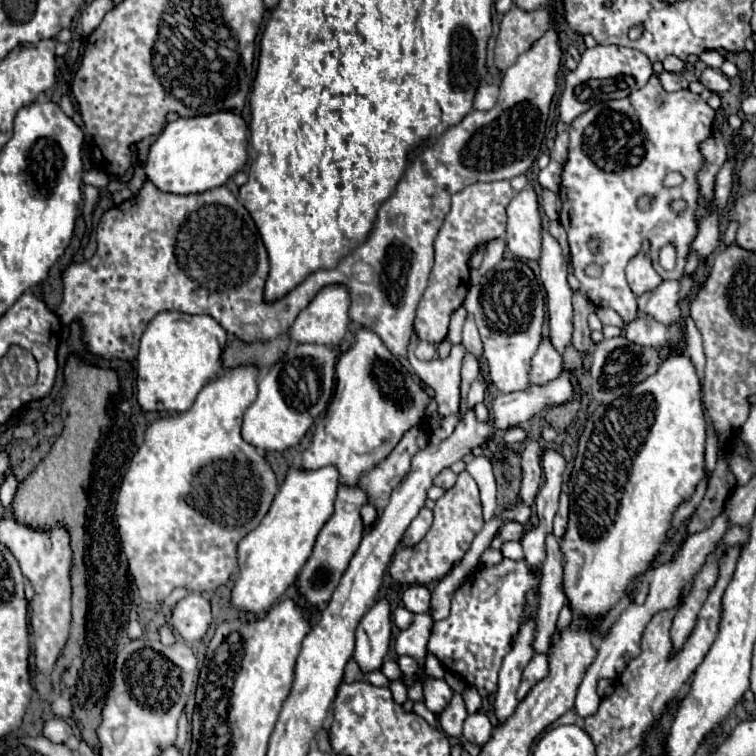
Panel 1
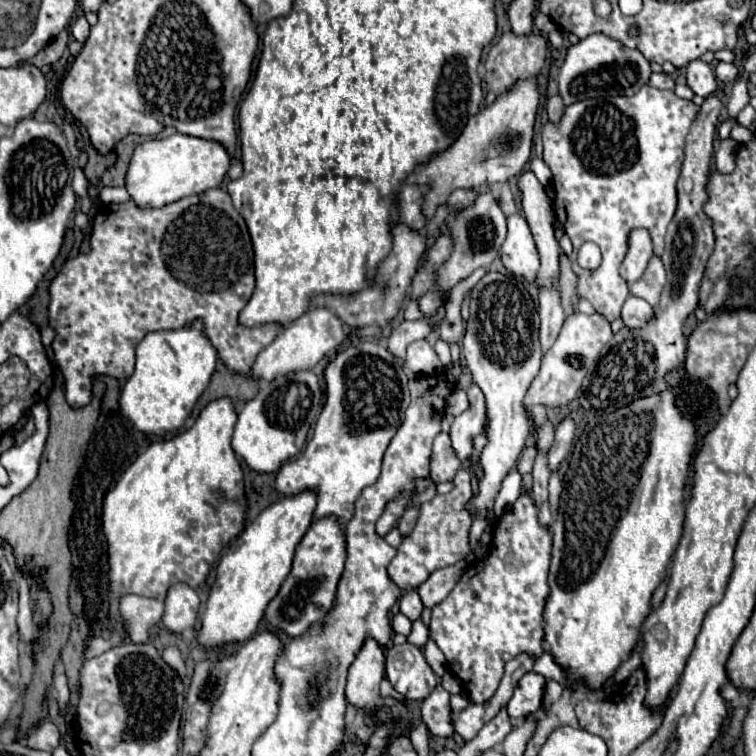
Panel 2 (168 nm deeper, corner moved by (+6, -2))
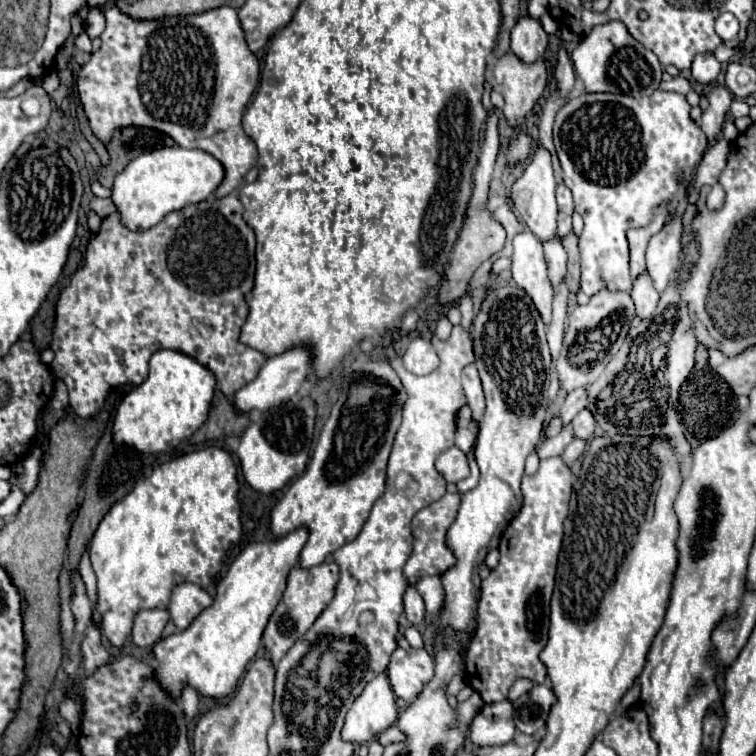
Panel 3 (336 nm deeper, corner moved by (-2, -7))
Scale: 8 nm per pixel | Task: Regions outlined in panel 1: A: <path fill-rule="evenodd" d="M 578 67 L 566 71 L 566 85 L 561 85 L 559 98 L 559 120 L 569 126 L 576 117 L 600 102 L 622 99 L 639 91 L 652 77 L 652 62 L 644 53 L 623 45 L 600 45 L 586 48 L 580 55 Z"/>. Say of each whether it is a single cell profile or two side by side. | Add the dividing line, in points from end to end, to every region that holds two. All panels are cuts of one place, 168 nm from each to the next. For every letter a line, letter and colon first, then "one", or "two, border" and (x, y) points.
A: one

